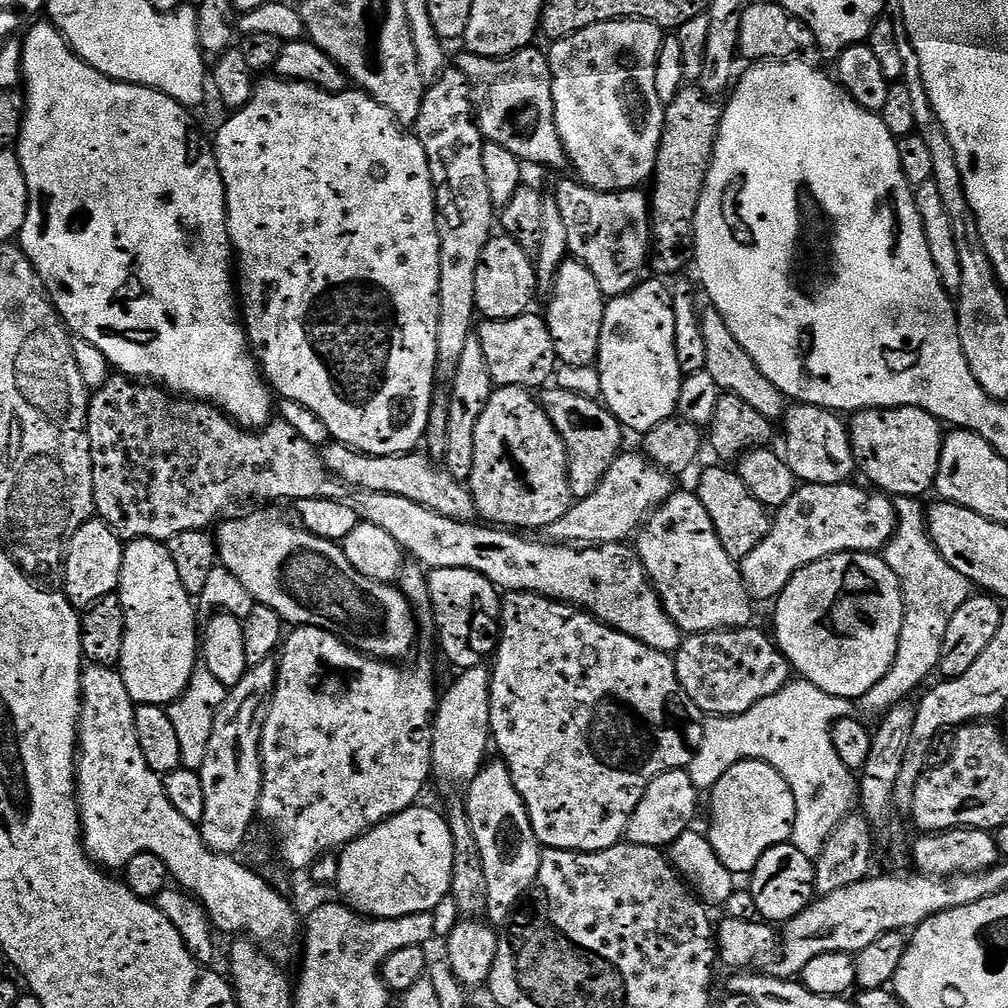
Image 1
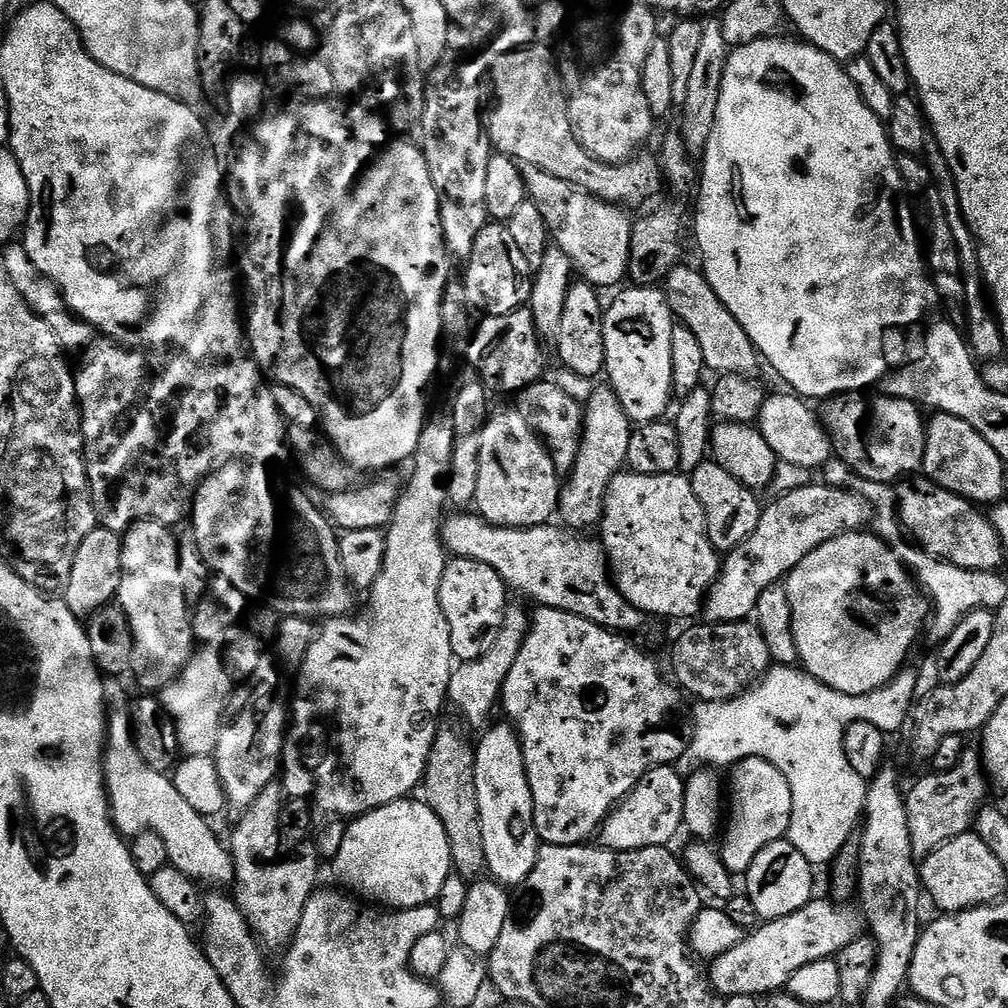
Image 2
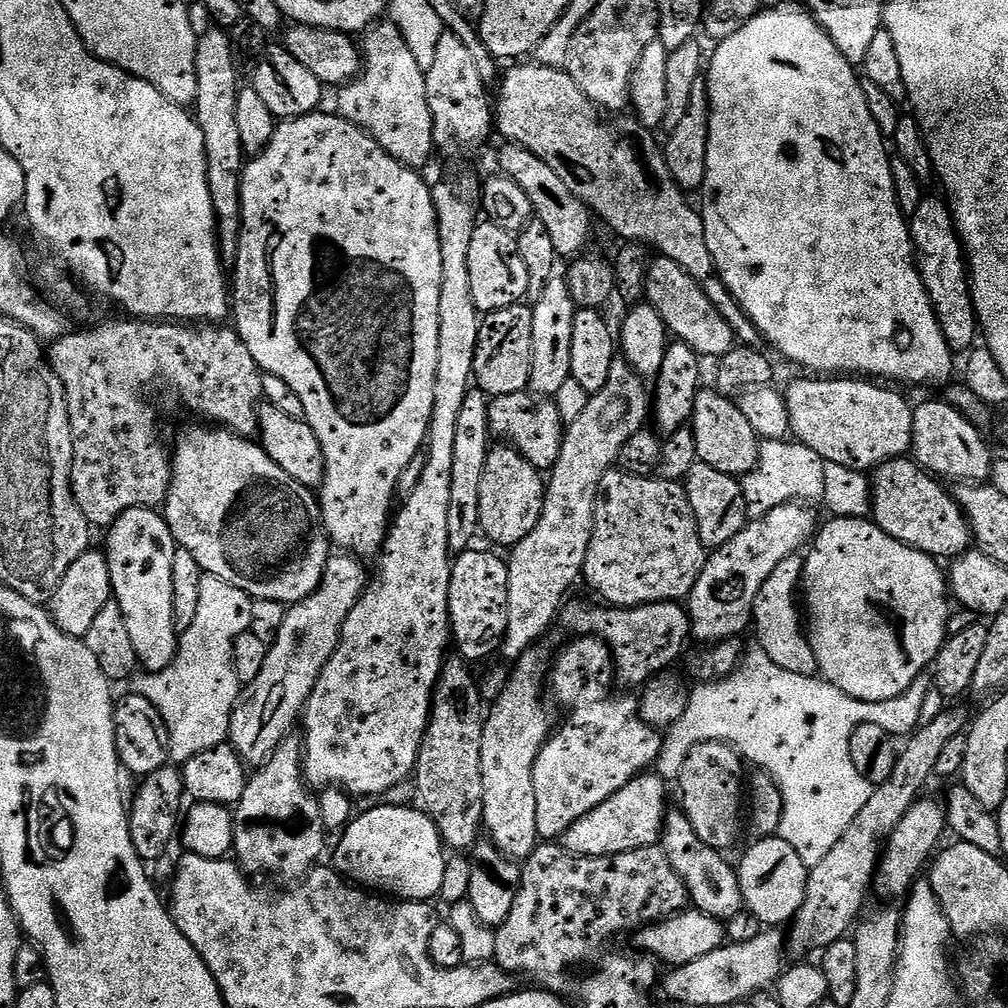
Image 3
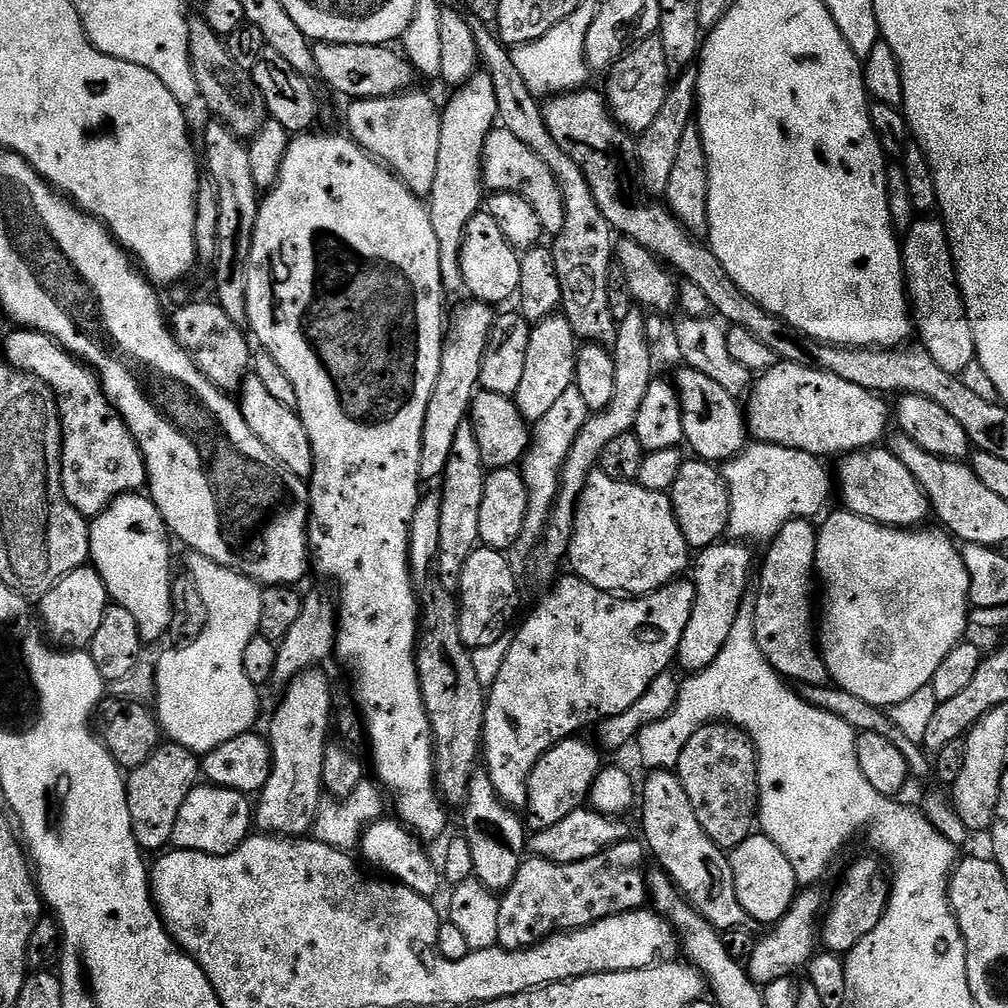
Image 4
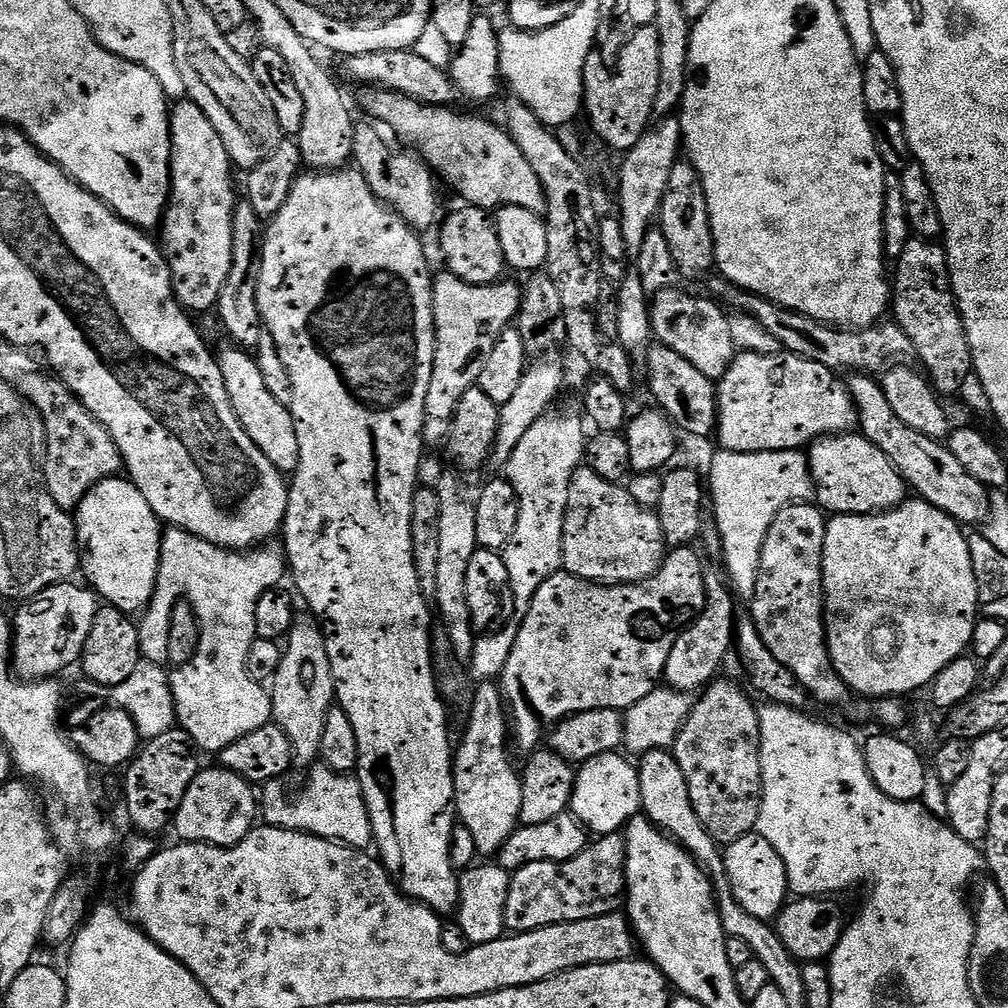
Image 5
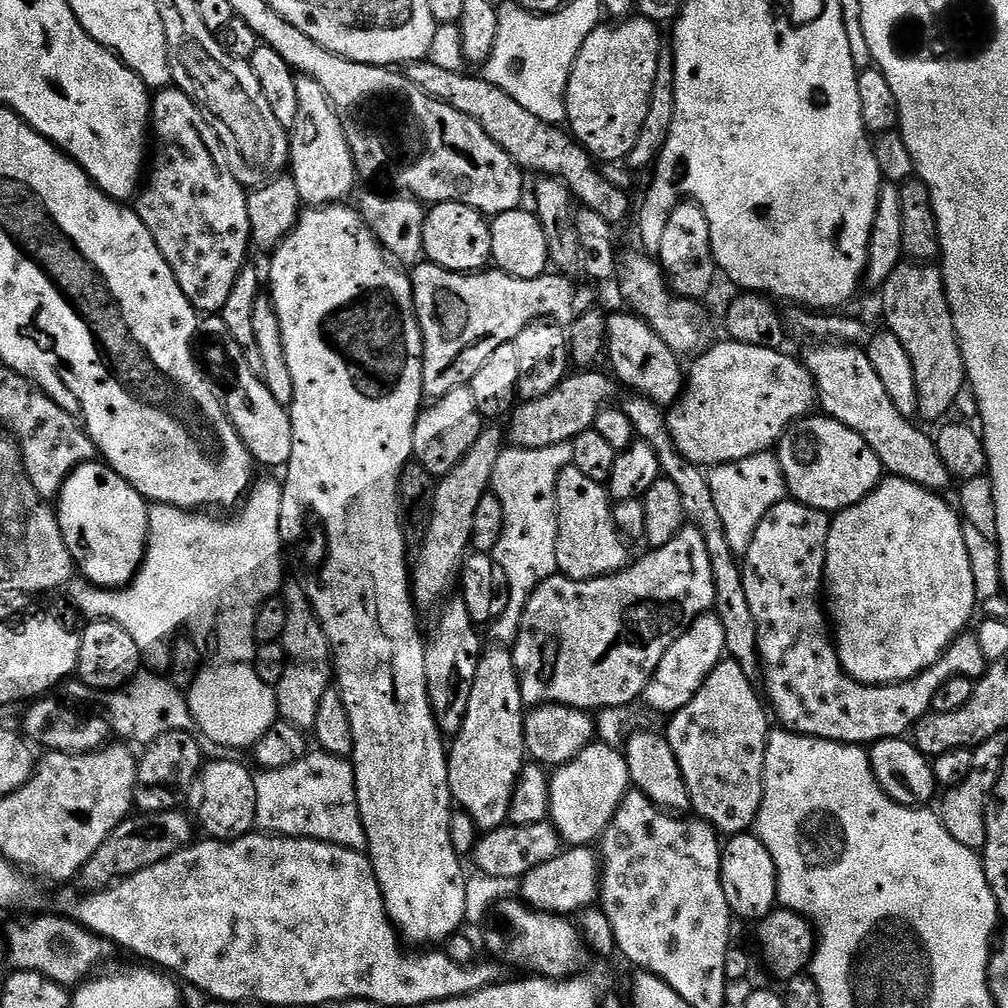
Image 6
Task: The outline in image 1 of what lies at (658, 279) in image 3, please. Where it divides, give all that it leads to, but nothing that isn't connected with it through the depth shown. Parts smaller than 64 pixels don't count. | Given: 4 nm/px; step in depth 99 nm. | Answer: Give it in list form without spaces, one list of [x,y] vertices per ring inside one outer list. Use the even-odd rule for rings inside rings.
[[[711,306],[705,308],[706,310],[703,309],[700,312],[702,339],[706,342],[704,371],[710,374],[710,378],[714,378],[714,382],[718,382],[721,393],[742,398],[742,402],[754,406],[754,410],[758,410],[758,414],[762,414],[762,418],[773,422],[779,421],[786,411],[786,398],[778,390],[778,386],[774,386],[774,382],[770,382],[770,378],[766,378],[766,374],[762,374],[762,370],[758,370],[754,358],[750,358],[750,354],[746,354],[746,350],[740,345],[738,338],[734,338],[734,334],[730,334],[730,326],[726,326],[722,314]]]

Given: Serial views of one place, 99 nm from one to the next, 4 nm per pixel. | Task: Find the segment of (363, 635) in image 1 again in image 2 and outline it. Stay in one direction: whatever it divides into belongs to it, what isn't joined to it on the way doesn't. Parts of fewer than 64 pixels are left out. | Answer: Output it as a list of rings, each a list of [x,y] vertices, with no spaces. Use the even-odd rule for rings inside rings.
[[[233,462],[224,464],[216,471],[210,473],[204,481],[201,482],[192,497],[192,506],[190,509],[190,524],[192,520],[191,539],[195,540],[202,558],[208,563],[209,569],[213,573],[220,575],[221,581],[234,585],[249,601],[259,602],[265,608],[273,608],[275,612],[284,616],[302,616],[306,620],[313,622],[323,621],[325,618],[335,618],[338,616],[347,616],[353,611],[352,595],[354,589],[348,583],[348,574],[342,570],[340,561],[340,542],[333,525],[330,523],[327,515],[315,504],[304,492],[299,492],[296,488],[291,488],[288,484],[279,484],[271,476],[269,469],[262,464],[245,464],[243,462]]]

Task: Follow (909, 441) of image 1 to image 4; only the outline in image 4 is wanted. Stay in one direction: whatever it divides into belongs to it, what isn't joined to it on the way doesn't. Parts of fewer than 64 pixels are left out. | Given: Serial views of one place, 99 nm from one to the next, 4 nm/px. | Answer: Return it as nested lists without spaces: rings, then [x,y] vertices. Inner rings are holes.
[[[777,362],[770,370],[759,373],[747,395],[747,400],[747,431],[753,441],[762,444],[786,446],[821,458],[840,458],[850,452],[863,452],[865,448],[877,447],[883,441],[880,439],[884,435],[889,435],[890,404],[884,401],[887,399],[883,395],[862,390],[862,386],[854,386],[854,382],[845,382],[835,374],[807,368],[801,364]]]

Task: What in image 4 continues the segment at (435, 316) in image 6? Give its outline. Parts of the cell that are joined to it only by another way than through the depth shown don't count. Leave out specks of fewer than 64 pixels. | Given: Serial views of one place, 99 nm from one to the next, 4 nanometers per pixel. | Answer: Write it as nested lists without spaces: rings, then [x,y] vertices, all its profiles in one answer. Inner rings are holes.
[[[468,302],[468,305],[457,314],[456,317],[451,317],[450,323],[446,328],[446,339],[444,342],[444,349],[442,350],[442,362],[438,370],[438,382],[434,382],[434,394],[430,398],[430,406],[426,406],[426,422],[422,426],[422,458],[418,458],[418,474],[421,481],[428,482],[428,480],[439,481],[443,477],[446,470],[446,462],[450,462],[450,449],[454,447],[454,434],[458,434],[458,426],[464,424],[470,416],[472,411],[472,400],[475,398],[478,389],[480,388],[480,371],[482,370],[482,354],[486,350],[486,342],[488,341],[489,334],[492,333],[492,322],[494,319],[494,312],[487,304],[479,302]]]

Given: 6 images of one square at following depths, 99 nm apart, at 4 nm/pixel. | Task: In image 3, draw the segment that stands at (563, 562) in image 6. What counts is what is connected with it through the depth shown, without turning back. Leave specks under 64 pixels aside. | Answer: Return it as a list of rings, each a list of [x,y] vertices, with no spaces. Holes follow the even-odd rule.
[[[613,470],[607,472],[598,486],[596,499],[596,517],[594,518],[594,534],[590,538],[590,550],[586,550],[586,562],[582,573],[583,583],[588,583],[597,592],[601,601],[617,608],[637,608],[643,604],[657,604],[658,602],[684,602],[694,590],[694,582],[704,568],[706,549],[698,538],[698,526],[694,522],[694,514],[690,510],[690,502],[686,498],[683,483],[675,480],[662,480],[656,476],[635,476],[629,472]]]

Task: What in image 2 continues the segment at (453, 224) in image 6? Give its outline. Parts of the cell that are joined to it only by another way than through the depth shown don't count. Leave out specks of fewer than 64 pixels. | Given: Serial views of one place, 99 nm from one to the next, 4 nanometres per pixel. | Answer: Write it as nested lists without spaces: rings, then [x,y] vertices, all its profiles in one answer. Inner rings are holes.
[[[489,222],[485,226],[463,268],[464,299],[468,301],[469,309],[476,311],[477,308],[484,316],[510,314],[525,307],[532,299],[533,265],[526,262],[522,250],[518,250],[514,237],[503,223]]]

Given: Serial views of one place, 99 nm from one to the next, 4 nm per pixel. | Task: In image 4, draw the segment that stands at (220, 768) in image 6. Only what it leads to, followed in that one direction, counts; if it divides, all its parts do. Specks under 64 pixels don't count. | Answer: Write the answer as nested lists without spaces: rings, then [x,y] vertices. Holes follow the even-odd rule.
[[[198,784],[192,788],[175,819],[169,843],[177,851],[225,856],[246,840],[251,833],[254,812],[249,797],[243,793],[216,785]]]

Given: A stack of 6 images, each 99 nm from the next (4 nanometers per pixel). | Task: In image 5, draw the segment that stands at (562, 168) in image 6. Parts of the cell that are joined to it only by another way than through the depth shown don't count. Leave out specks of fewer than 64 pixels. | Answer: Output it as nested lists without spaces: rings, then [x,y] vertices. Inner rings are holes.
[[[413,49],[406,50],[378,50],[370,54],[354,54],[343,57],[344,72],[352,80],[357,80],[360,86],[375,86],[388,88],[391,92],[406,94],[414,98],[419,104],[433,104],[436,108],[451,105],[452,99],[457,99],[456,85],[451,75],[445,69],[426,62],[422,54]]]

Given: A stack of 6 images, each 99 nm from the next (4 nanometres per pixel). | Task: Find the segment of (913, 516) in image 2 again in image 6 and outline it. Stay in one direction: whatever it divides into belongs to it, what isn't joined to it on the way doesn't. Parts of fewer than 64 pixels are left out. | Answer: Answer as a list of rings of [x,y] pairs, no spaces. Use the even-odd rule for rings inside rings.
[[[809,414],[786,429],[778,445],[778,459],[791,499],[819,512],[835,514],[870,495],[886,469],[862,434],[827,414],[816,415]]]

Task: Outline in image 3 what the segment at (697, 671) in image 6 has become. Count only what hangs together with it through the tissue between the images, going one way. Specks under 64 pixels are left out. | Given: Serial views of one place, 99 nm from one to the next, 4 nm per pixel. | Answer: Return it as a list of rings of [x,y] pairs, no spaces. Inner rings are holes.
[[[804,502],[783,504],[762,517],[749,519],[748,525],[734,534],[726,546],[715,549],[705,559],[704,568],[698,574],[694,590],[686,601],[693,641],[714,644],[718,640],[739,637],[739,632],[747,628],[749,631],[754,598],[758,590],[762,590],[762,582],[770,578],[774,566],[778,566],[782,558],[797,555],[815,537],[818,523],[812,508],[815,507]]]

